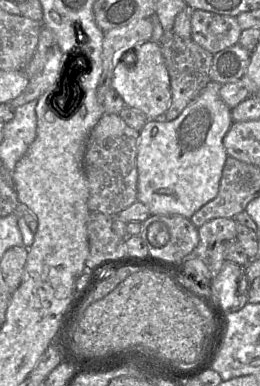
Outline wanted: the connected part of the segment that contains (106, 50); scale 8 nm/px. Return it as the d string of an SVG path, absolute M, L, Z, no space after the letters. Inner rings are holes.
M150 18L134 21L124 27L105 32L102 42L102 73L96 94L103 105L106 92L111 88L114 68L128 51L140 43L149 41L153 34Z

